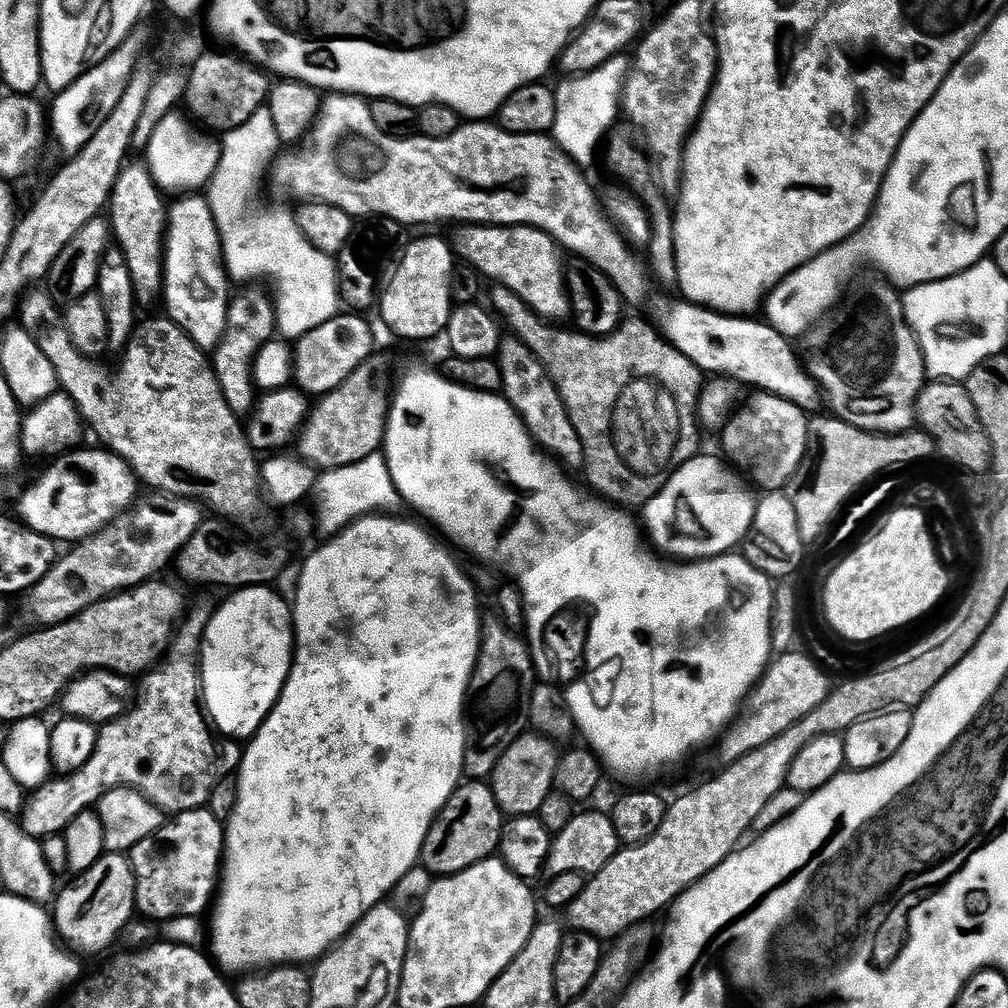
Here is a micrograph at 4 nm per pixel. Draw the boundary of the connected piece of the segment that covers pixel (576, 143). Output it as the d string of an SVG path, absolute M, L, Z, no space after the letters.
M621 54L610 58L602 66L588 72L569 75L560 85L555 85L556 121L551 130L557 144L581 169L588 167L596 160L596 151L605 143L604 135L612 128L612 123L622 112L622 93L624 82L628 79L630 60Z

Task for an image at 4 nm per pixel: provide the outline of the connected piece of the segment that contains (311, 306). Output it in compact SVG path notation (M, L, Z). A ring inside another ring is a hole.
M265 106L259 108L245 124L233 128L223 137L220 146L220 161L210 183L206 188L206 199L212 207L216 225L220 231L220 242L224 250L224 264L229 273L235 272L266 272L280 279L280 286L274 296L278 332L281 337L295 342L310 330L322 326L341 311L340 284L342 273L337 261L331 255L318 250L302 234L295 215L284 208L260 208L255 212L252 207L260 196L260 182L265 180L269 164L281 149L282 141L274 126L274 118Z

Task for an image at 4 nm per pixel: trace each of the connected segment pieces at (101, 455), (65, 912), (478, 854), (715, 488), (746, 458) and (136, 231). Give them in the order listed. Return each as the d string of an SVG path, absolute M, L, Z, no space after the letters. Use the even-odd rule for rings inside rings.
M101 448L65 451L41 474L37 484L30 485L21 494L19 519L25 528L33 528L57 542L77 542L94 535L114 514L123 512L133 503L138 492L137 473L115 452Z
M108 850L90 870L79 873L73 884L60 892L54 908L54 926L65 941L78 942L92 952L112 943L120 931L133 923L132 915L138 912L136 903L136 871L123 851Z
M461 783L430 826L422 853L423 867L433 874L451 874L495 857L504 839L505 827L506 813L488 784Z
M704 455L693 456L681 468L671 473L663 481L663 484L665 483L664 489L657 496L655 493L648 503L643 505L644 520L642 516L642 524L646 529L647 539L650 541L651 547L665 557L679 558L684 562L709 560L712 556L731 553L735 549L732 548L735 544L740 544L743 540L749 539L757 501L757 497L752 496L753 489L747 483L744 485L735 476L737 473L719 455L717 455L718 457Z
M756 395L758 396L754 397L748 405L745 403L724 425L722 435L724 435L725 453L723 452L723 455L737 469L745 468L752 475L751 483L757 489L760 487L764 492L778 492L791 485L792 477L804 461L808 449L810 416L809 413L804 413L807 411L801 405L784 396Z
M147 163L131 164L120 169L120 176L112 188L110 232L115 243L124 251L137 287L159 289L164 279L166 204L164 208L164 200L160 197L161 185L153 178Z

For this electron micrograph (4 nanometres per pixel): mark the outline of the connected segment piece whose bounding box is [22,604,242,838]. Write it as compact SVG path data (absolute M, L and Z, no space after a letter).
M200 604L193 612L191 609L183 617L162 663L143 677L148 693L145 696L143 693L138 703L124 715L117 720L109 720L99 729L96 749L94 754L90 754L88 761L71 774L65 775L68 776L65 780L52 778L27 797L22 813L22 825L30 835L43 838L63 833L78 814L89 811L104 793L117 786L127 786L143 792L151 804L155 804L165 813L172 814L177 810L187 809L195 801L192 799L196 796L196 787L199 786L200 780L206 779L207 776L228 778L239 769L241 745L235 739L225 738L214 731L202 703L198 657L202 652L204 632L212 621L213 611L213 605Z

